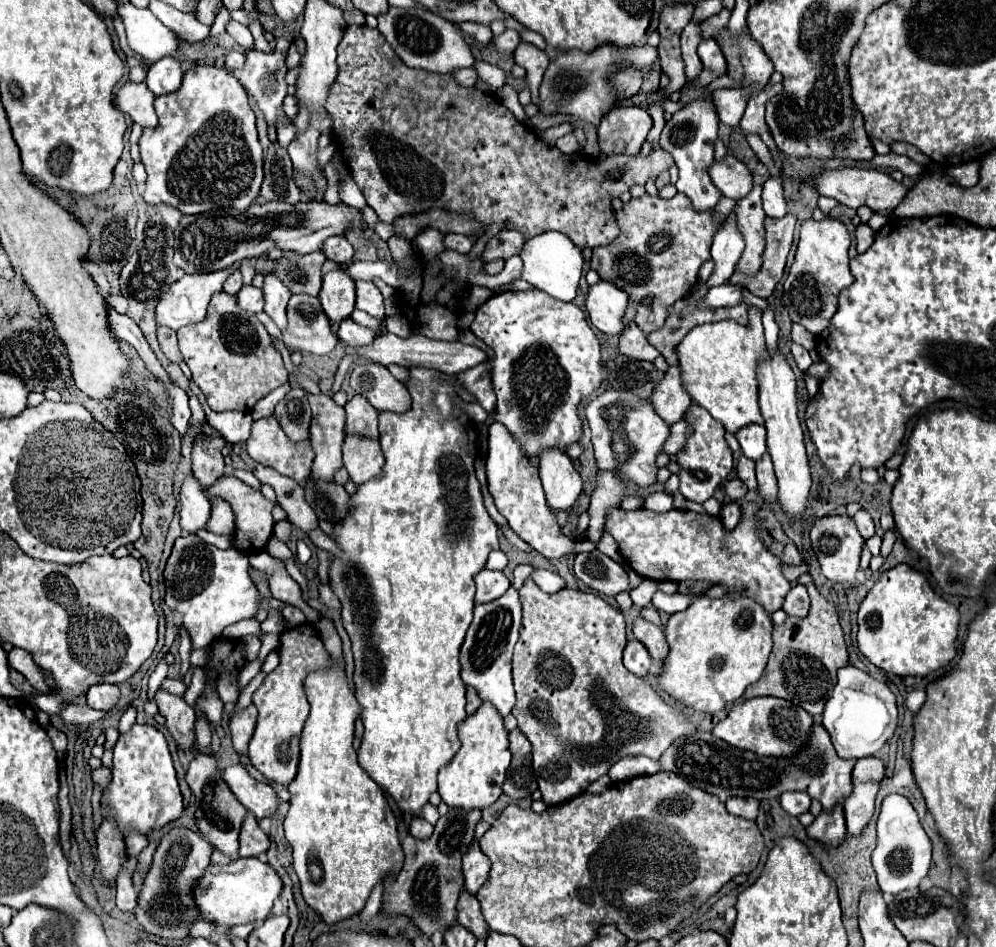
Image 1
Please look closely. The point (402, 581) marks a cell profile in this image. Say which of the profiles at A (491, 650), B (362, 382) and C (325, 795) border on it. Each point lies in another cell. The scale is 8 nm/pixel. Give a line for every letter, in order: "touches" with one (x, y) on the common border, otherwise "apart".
A: touches (461, 646)
B: touches (404, 411)
C: touches (370, 776)

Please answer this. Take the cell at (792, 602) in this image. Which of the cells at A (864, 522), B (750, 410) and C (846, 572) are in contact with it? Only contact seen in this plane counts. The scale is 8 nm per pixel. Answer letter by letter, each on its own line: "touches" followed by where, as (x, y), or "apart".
A: apart
B: apart
C: apart

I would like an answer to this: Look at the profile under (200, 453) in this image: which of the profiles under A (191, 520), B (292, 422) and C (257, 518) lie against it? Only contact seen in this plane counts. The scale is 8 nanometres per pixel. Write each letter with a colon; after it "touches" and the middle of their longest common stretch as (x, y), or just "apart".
A: touches (199, 484)
B: apart
C: touches (215, 482)

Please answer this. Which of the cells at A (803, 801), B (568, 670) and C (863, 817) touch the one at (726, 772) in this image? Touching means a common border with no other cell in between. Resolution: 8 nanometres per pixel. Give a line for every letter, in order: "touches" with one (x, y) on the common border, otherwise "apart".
A: touches (796, 790)
B: touches (674, 741)
C: touches (849, 794)

